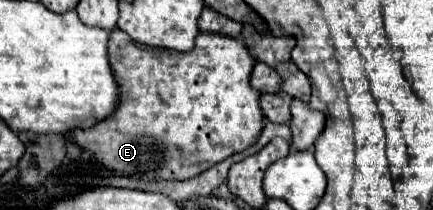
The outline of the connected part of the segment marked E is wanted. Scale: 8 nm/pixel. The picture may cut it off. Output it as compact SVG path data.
M115 28L109 34L109 64L119 86L117 108L99 124L77 128L69 134L79 148L89 150L109 172L139 176L145 182L189 180L227 156L255 144L263 130L263 114L259 108L261 94L249 84L255 58L247 52L241 38L199 34L193 52L147 50L147 46L139 48L123 30Z

